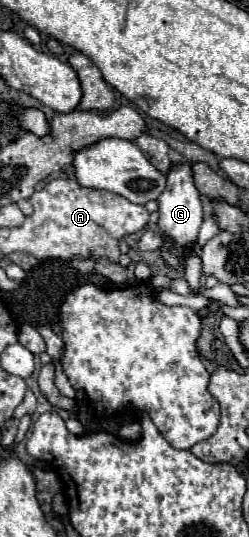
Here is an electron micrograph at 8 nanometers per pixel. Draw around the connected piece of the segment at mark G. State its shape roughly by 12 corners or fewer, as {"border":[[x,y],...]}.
{"border":[[174,163],[158,197],[160,229],[196,241],[200,193],[190,163]]}

